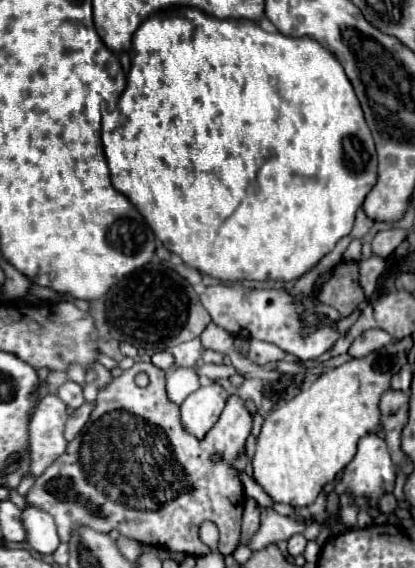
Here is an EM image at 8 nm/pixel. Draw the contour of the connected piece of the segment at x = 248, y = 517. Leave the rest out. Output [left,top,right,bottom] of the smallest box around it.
[239,498,261,546]

